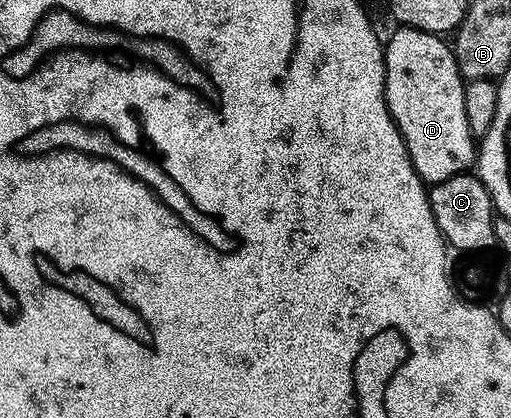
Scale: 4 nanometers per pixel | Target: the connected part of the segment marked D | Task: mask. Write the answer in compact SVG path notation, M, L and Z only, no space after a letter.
M416 27L394 28L391 36L386 36L383 52L383 68L387 71L383 92L387 98L387 108L391 119L397 125L407 146L413 169L423 179L424 184L434 185L454 175L464 174L467 167L476 162L477 143L469 129L465 117L465 97L463 96L464 78L459 74L455 53L450 42L433 31L422 31Z

